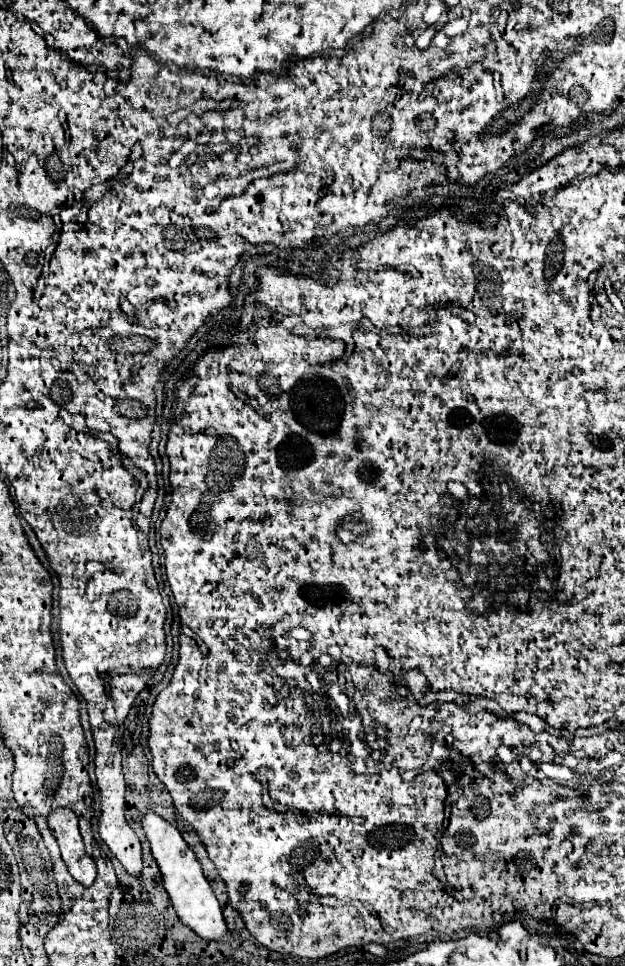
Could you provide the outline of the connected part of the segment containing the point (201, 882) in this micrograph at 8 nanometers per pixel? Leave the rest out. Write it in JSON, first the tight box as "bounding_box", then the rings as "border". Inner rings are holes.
{"bounding_box":[143,812,227,940],"border":[[[147,812],[143,818],[143,830],[151,844],[151,852],[161,868],[165,890],[167,890],[171,904],[177,910],[181,922],[205,940],[221,940],[227,934],[227,922],[223,918],[221,904],[217,902],[217,896],[213,894],[207,878],[203,876],[203,870],[201,870],[201,864],[199,864],[195,852],[183,840],[179,828],[169,824],[167,820],[163,820],[159,814]]]}

